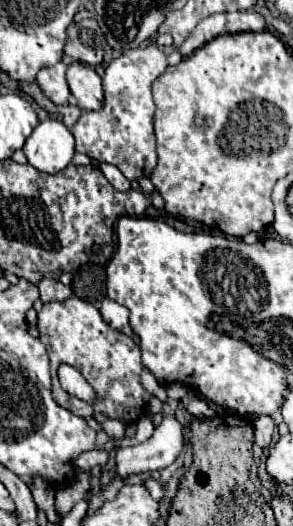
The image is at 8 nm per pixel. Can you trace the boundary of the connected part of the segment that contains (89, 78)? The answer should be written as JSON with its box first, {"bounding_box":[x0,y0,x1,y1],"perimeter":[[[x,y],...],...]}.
{"bounding_box":[67,62,103,110],"perimeter":[[[73,62],[67,66],[67,82],[81,110],[99,110],[103,106],[101,76],[95,68],[83,62]]]}

